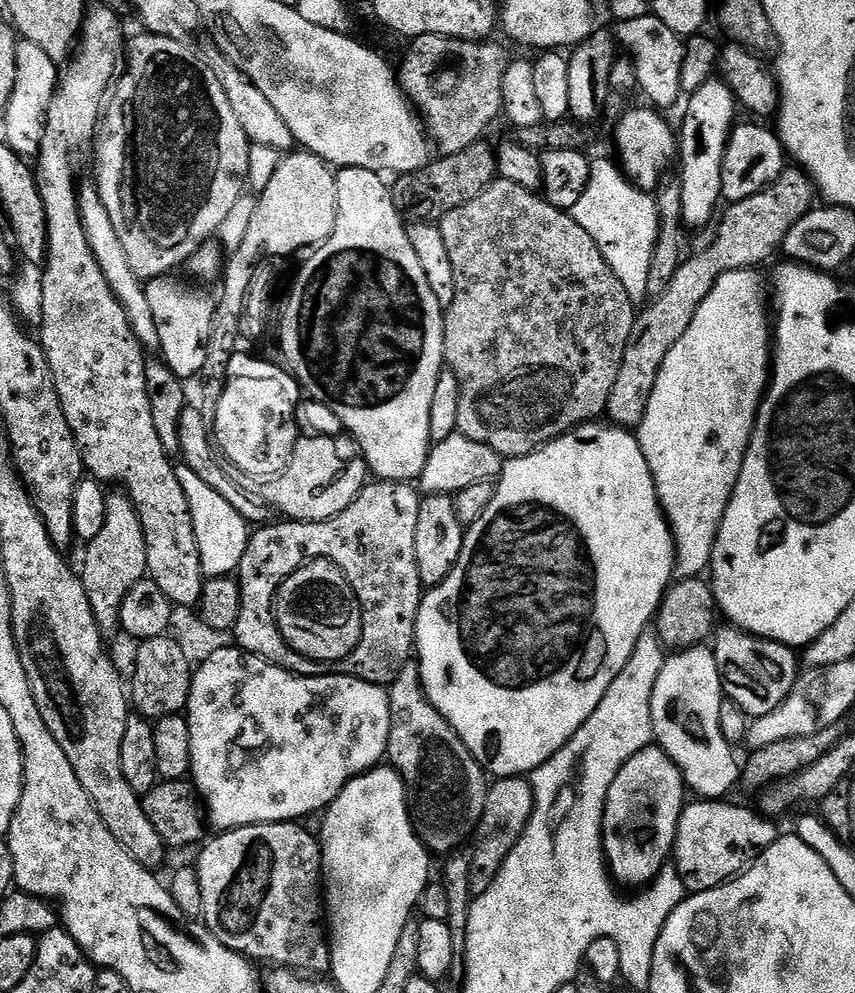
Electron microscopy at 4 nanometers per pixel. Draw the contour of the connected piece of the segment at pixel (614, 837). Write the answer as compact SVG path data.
M649 746L618 770L604 807L604 858L617 885L647 886L669 863L678 822L686 807L686 785L678 766L658 746Z

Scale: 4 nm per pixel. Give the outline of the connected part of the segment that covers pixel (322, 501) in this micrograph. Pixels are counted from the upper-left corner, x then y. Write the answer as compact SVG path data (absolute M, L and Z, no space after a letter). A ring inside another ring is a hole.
M324 435L299 437L287 470L275 482L265 483L268 485L262 495L263 503L273 509L276 507L281 517L290 520L325 520L342 514L364 489L370 473L363 456L356 454L353 460L347 460L336 443L335 439Z

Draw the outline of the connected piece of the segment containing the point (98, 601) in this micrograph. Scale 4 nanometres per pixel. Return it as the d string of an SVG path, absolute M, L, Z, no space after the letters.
M112 490L106 495L106 522L101 533L93 540L87 541L88 553L84 556L84 572L82 579L86 596L90 598L91 609L100 627L105 634L119 633L120 611L130 590L138 581L145 579L148 571L146 558L146 534L142 530L140 515L131 497L123 490Z

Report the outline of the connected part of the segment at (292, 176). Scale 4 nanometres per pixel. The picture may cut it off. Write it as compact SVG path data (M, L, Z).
M296 150L280 161L270 186L259 193L254 218L238 250L227 259L222 285L226 297L235 298L247 287L250 266L261 251L282 248L286 252L311 249L330 238L336 225L336 178L333 169L307 150Z

